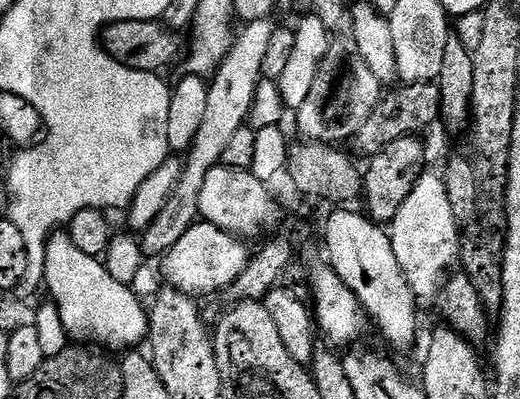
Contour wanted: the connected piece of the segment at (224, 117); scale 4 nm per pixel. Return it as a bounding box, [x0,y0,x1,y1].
[142,18,277,257]

